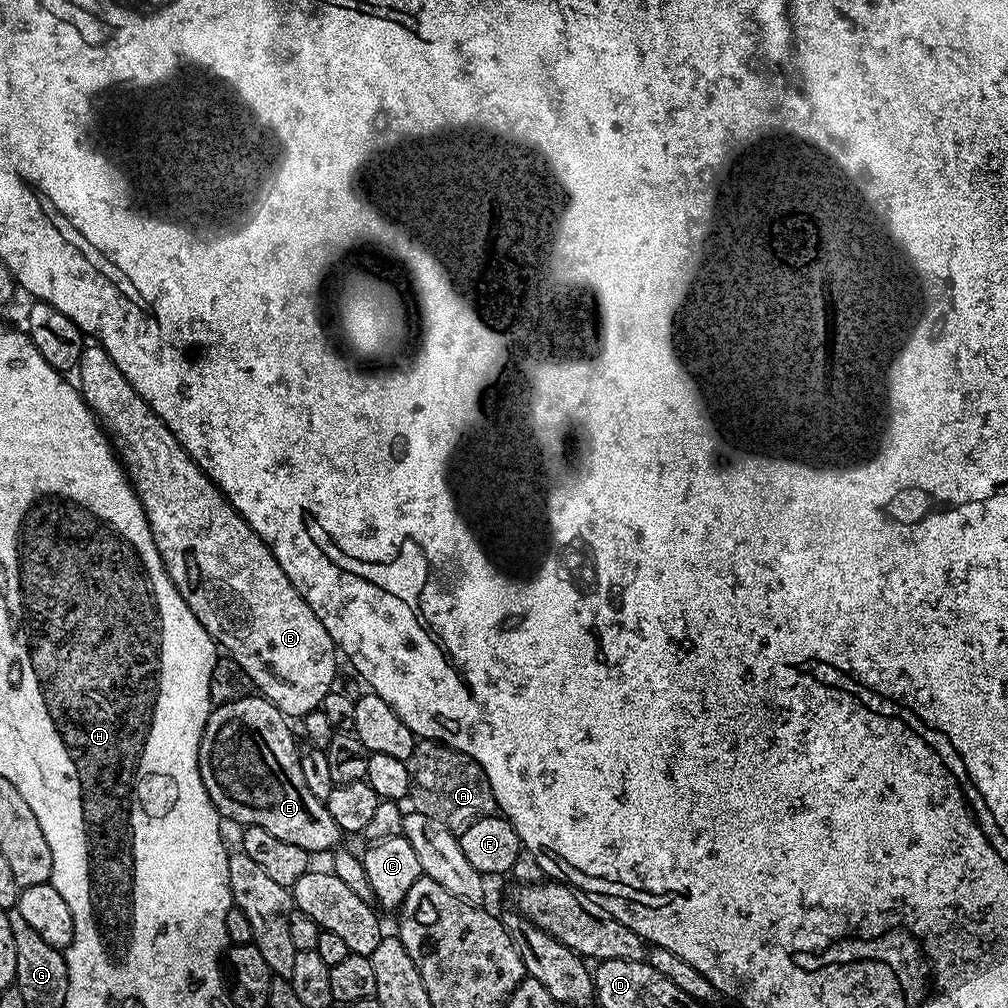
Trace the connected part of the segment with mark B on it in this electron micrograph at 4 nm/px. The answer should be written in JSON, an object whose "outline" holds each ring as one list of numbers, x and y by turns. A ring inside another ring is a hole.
{"outline":[[92,342,84,347,78,365,79,372,78,391,93,416,106,429,110,440,110,435,112,435,113,441,111,440,111,443,118,453,119,463,122,465,133,490,136,491,136,497,140,499,140,505,144,507,144,513,150,526,150,534,154,534,154,546,158,546,158,554,162,558,164,568,167,570,169,578,174,582,178,594,182,594,186,606,190,606,194,618,198,618,198,622,202,622,202,626,212,635,212,639,216,641,217,645,227,655,231,656,234,662,238,662,238,666,242,666,242,670,246,670,246,674,252,680,253,689,264,699,269,700,277,710,289,718,295,718,295,716,296,718,303,718,307,712,317,711,321,702,326,698,326,694,333,691,335,684,332,683,336,680,336,656,338,660,336,644,330,638,330,634,326,634,326,626,322,626,322,622,318,622,318,614,314,614,314,610,310,610,310,606,302,598,302,594,298,594,298,590,294,590,290,578,286,578,282,566,278,566,274,554,269,550,268,545,264,543,264,539,240,517,239,512,224,497,224,493,212,483,211,476,204,473,193,462,190,454,186,454,186,450,178,442,178,438,174,438,174,434,168,429,168,425,164,424,162,418,158,418,154,414,152,407,135,392,130,386,130,382,122,374,122,370,118,370,118,366,114,366,110,354,106,354,106,350,101,348,99,343]]}

